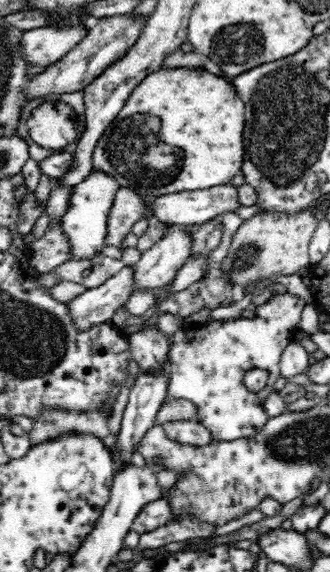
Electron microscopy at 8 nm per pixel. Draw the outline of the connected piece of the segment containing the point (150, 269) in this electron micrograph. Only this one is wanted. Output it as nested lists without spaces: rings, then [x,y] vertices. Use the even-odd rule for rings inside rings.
[[[180,225],[169,226],[158,242],[141,254],[135,264],[133,292],[156,292],[171,283],[191,257],[191,232]]]

